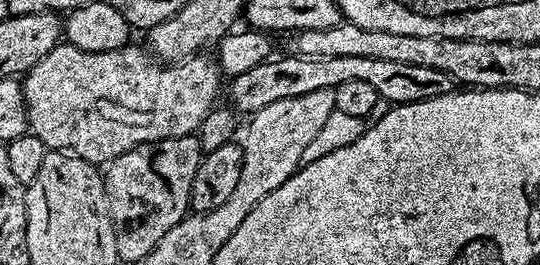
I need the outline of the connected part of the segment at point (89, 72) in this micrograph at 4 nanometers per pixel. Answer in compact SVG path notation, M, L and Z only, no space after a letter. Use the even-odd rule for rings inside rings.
M60 42L21 81L26 119L33 135L44 142L47 150L61 150L80 157L95 166L109 165L120 154L141 144L167 140L170 136L197 133L201 122L215 107L220 69L206 54L193 56L183 64L169 66L154 59L145 47L127 46L120 50L89 52Z

